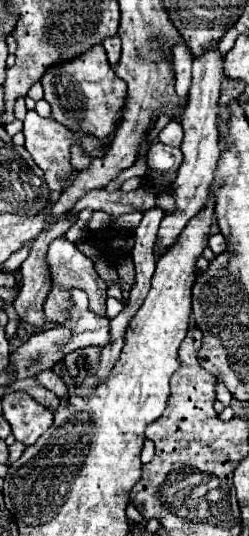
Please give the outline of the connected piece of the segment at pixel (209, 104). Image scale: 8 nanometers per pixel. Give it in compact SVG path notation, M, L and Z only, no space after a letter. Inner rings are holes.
M216 47L206 51L202 57L194 59L190 97L188 97L188 105L186 105L184 115L182 115L184 163L178 169L176 181L171 186L176 209L174 209L174 213L164 215L160 222L160 231L158 231L158 239L156 239L156 253L160 253L160 255L178 239L178 235L186 227L186 223L202 209L202 205L208 197L208 187L214 179L214 169L216 169L216 163L220 159L220 147L218 147L220 137L218 137L218 127L216 127L216 113L218 113L220 81L224 79L222 63L224 63L224 59Z

